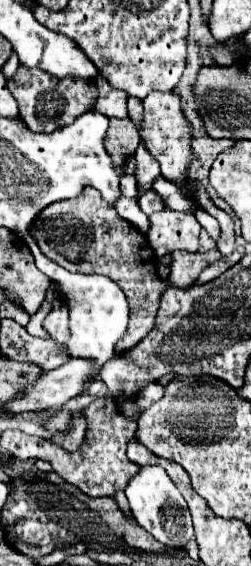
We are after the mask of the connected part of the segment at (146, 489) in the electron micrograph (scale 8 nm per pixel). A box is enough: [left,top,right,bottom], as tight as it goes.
[126,466,194,550]

